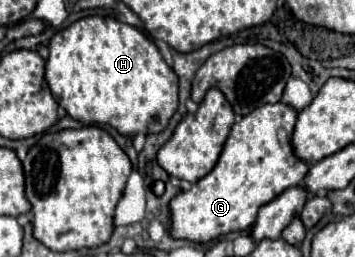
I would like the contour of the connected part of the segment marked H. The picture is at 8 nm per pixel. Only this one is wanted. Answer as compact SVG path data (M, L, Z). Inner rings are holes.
M85 17L53 35L49 43L49 59L45 63L45 79L57 103L75 121L89 125L111 125L121 135L161 133L177 111L177 77L163 61L159 49L139 29L113 17Z

